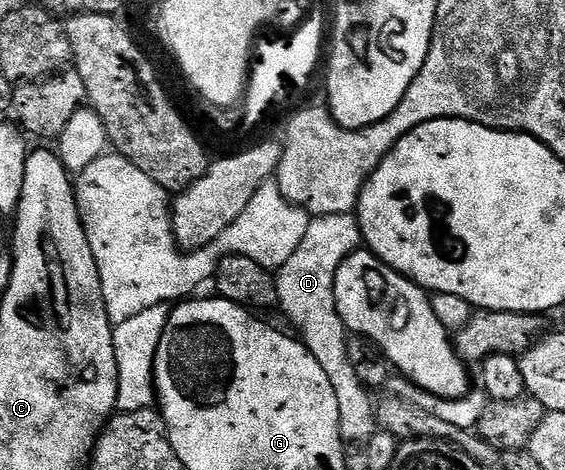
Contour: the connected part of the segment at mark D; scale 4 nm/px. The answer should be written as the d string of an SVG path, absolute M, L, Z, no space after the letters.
M355 213L313 217L306 228L306 237L302 239L302 244L298 244L298 252L294 252L294 256L290 256L290 260L286 260L286 264L282 264L282 268L274 274L280 301L279 313L284 313L292 321L293 328L291 329L304 343L304 347L312 353L314 360L322 364L326 376L330 376L330 384L334 384L334 396L338 396L340 437L348 444L367 443L368 439L378 430L374 398L368 395L371 393L360 383L351 362L348 361L349 335L345 331L344 321L338 316L338 304L334 300L334 280L338 268L355 250L361 249L361 246L360 219Z

